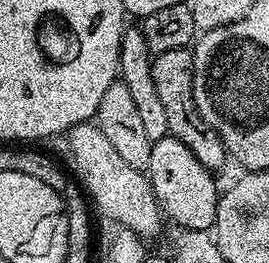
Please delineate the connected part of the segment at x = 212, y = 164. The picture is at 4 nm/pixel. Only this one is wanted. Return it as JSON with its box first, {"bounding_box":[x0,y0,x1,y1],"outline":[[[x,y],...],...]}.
{"bounding_box":[150,49,226,172],"outline":[[[191,49],[175,50],[174,52],[162,52],[155,55],[150,67],[150,73],[154,80],[154,89],[162,100],[166,112],[166,124],[171,137],[182,140],[194,156],[208,170],[216,172],[223,162],[226,162],[226,151],[222,140],[214,131],[208,129],[208,125],[202,120],[198,108],[194,104],[194,88],[192,87],[192,52]]]}

